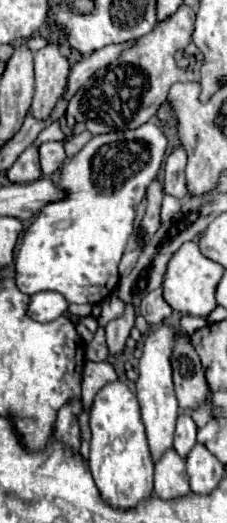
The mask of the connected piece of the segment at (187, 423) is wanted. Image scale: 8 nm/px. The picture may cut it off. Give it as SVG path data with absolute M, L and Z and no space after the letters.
M188 413L180 415L176 423L176 433L174 433L174 451L182 459L186 459L194 445L196 445L196 425Z

